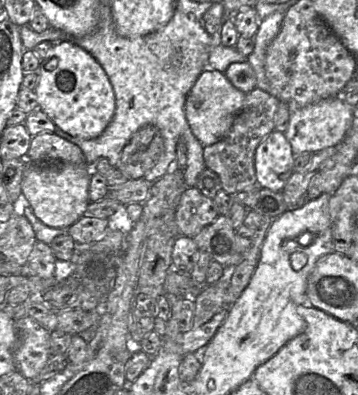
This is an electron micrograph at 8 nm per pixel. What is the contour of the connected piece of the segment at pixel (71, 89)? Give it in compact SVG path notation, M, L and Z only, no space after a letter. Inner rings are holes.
M63 39L55 43L46 58L41 59L35 94L39 109L44 111L58 128L71 136L84 139L99 137L111 122L116 110L115 93L108 75L100 63L73 39Z

